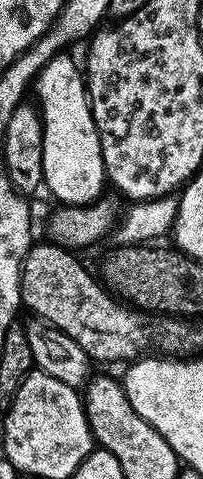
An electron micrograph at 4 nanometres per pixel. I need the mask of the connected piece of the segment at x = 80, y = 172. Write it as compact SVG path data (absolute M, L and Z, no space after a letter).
M70 52L58 53L40 71L33 82L33 97L37 102L39 116L43 118L43 185L59 200L60 206L89 205L100 200L99 193L105 189L105 174L103 172L103 152L101 139L97 135L95 120L91 114L91 100L87 97L87 87L81 65L70 57Z

